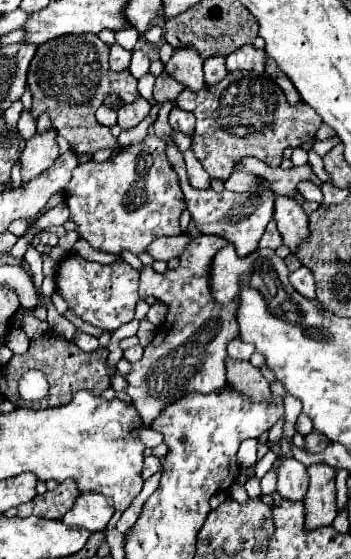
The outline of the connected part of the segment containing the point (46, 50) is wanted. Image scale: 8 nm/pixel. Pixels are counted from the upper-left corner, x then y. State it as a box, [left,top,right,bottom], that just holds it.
[28,33,140,155]

